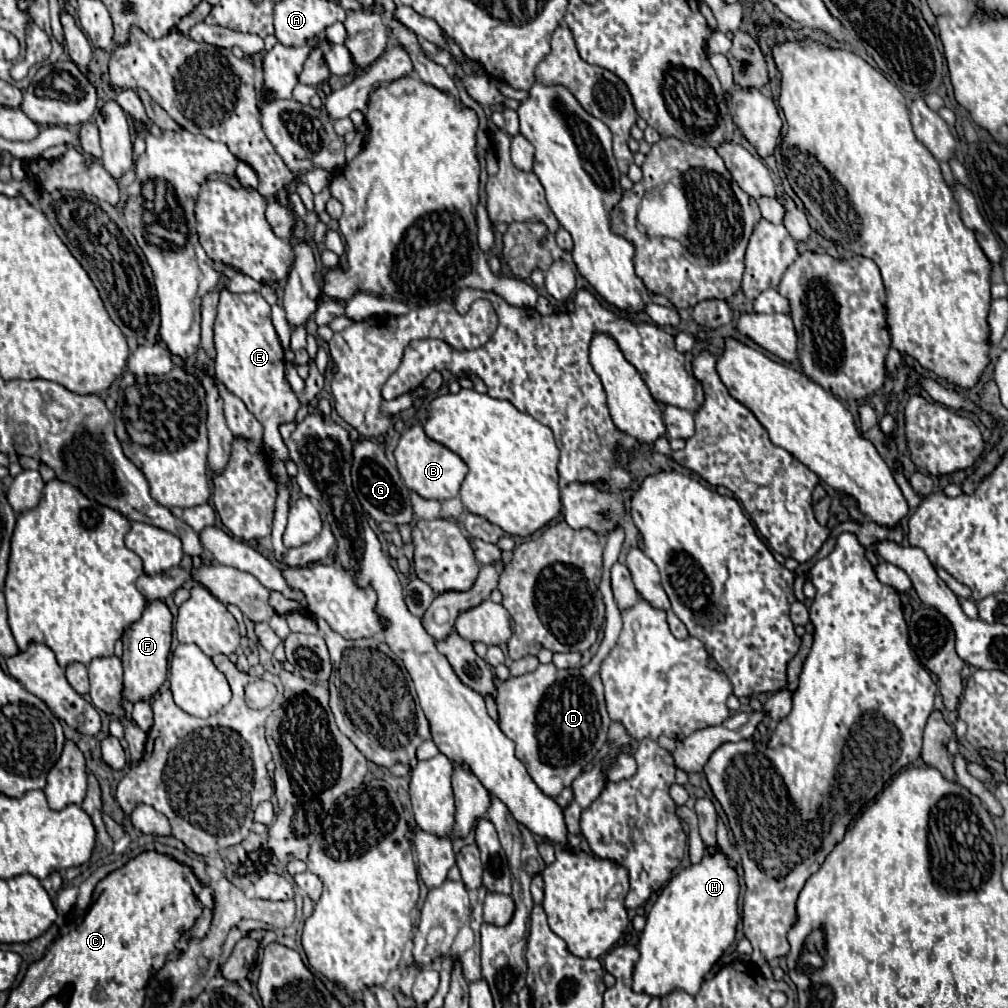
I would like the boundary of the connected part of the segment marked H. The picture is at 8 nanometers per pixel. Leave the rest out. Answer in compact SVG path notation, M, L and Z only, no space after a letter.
M720 847L706 853L700 863L676 873L646 917L646 927L638 943L640 959L634 969L634 991L652 997L664 997L674 989L684 989L690 995L698 993L704 973L708 973L720 955L734 943L738 895L738 873L730 867Z

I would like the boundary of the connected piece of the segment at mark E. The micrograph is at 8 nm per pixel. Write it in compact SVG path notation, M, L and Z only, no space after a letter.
M226 287L220 289L220 303L218 303L218 315L214 323L214 345L216 345L216 377L234 393L238 395L250 413L264 425L264 447L266 455L270 459L288 461L288 447L284 445L278 427L282 423L294 423L296 413L300 409L300 401L290 389L286 375L284 375L284 351L280 345L280 339L276 335L276 329L270 319L270 305L264 301L260 293L232 293Z

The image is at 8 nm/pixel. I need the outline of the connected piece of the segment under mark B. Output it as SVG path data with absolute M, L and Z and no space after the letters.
M414 425L400 435L400 441L394 449L394 457L396 457L396 467L398 467L406 487L424 499L444 501L444 499L456 497L460 491L460 485L468 473L466 463L456 453L446 449L444 445L428 439L422 425Z

